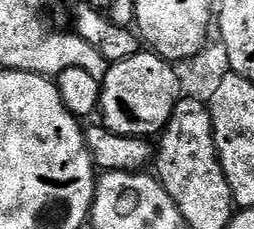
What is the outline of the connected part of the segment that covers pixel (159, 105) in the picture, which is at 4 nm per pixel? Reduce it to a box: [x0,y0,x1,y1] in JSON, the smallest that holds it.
[100,50,183,138]

